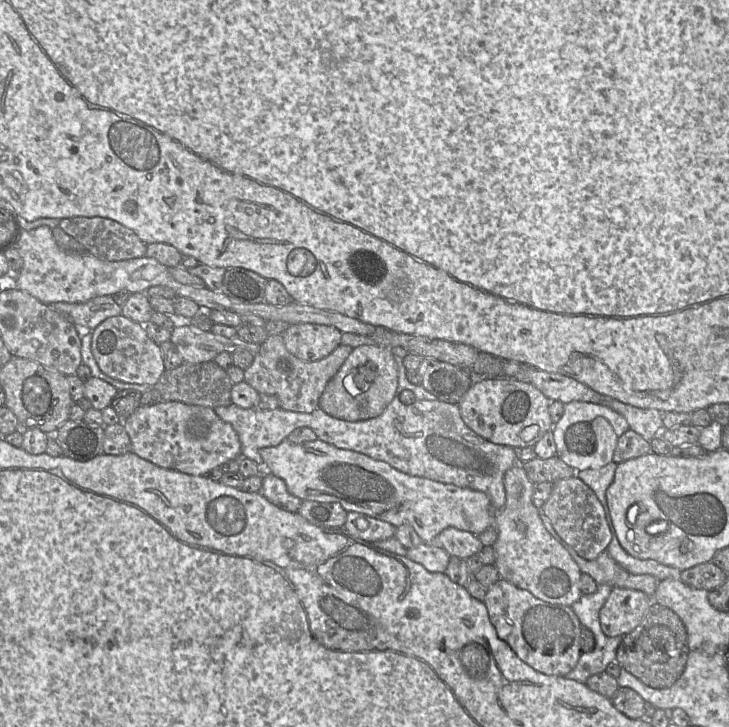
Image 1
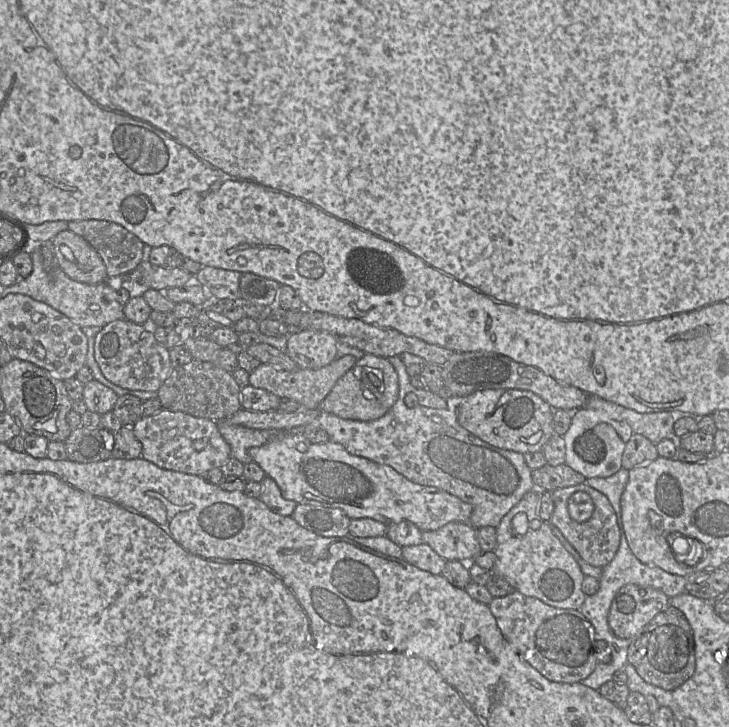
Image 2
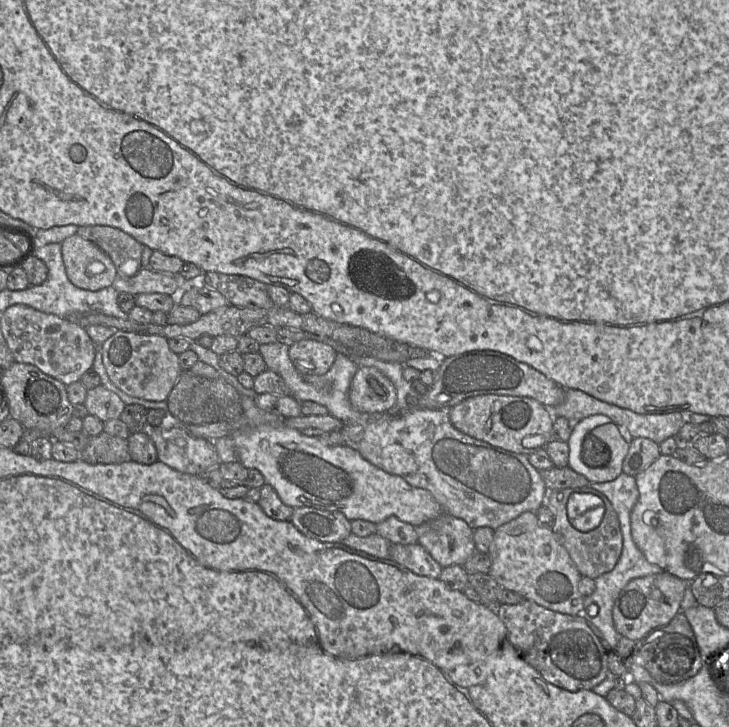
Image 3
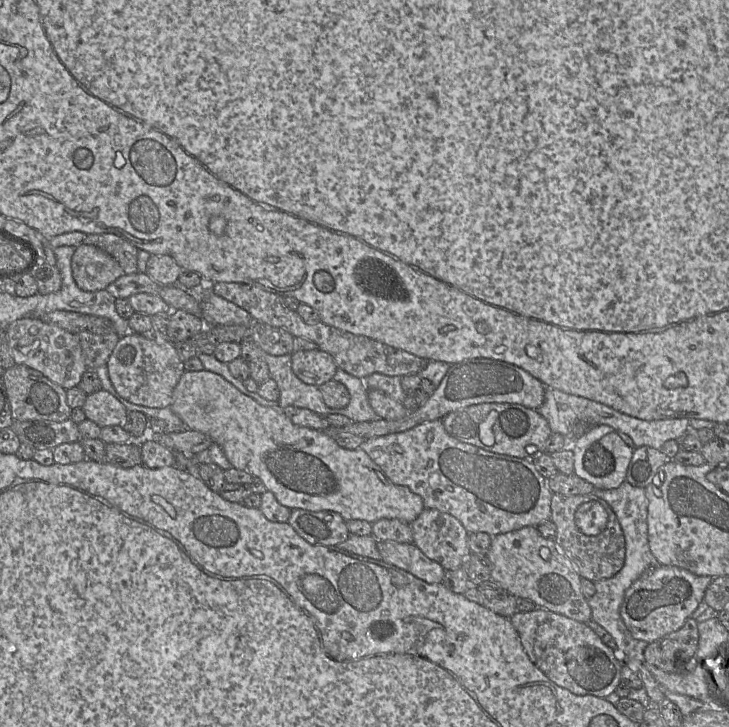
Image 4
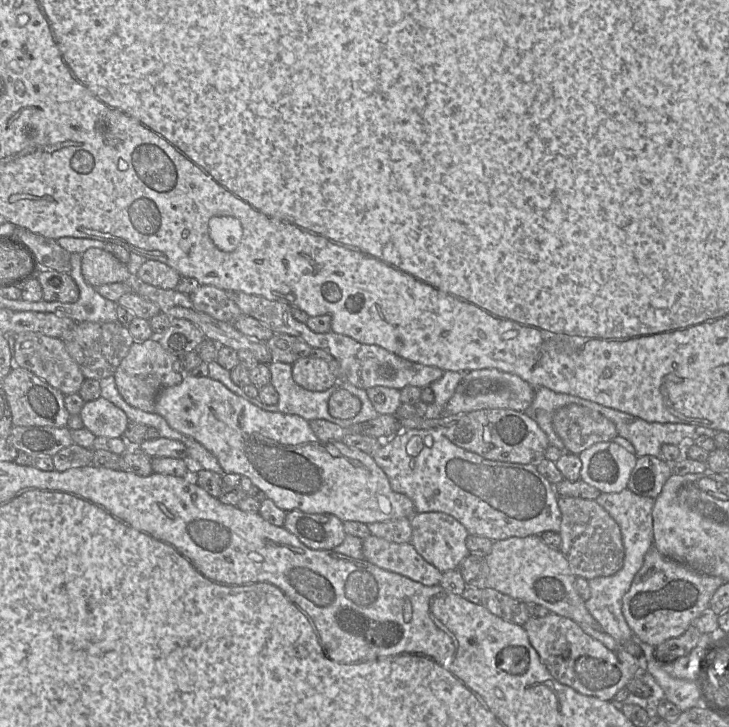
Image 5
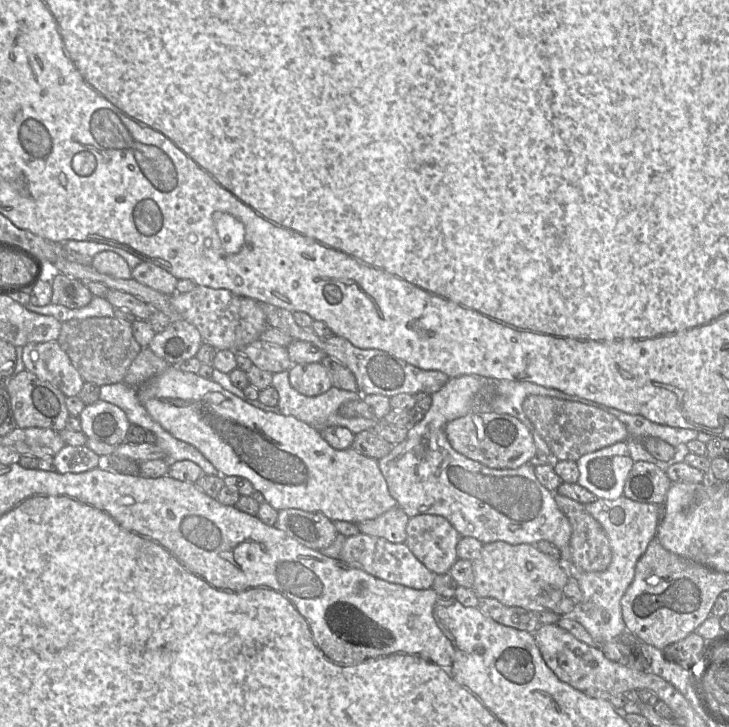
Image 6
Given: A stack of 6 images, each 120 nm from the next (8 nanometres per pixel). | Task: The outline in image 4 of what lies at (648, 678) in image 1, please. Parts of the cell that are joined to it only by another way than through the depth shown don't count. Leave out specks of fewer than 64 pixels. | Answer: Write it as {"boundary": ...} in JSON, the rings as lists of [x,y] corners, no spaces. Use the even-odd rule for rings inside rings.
{"boundary":[[[688,618],[676,632],[648,643],[644,649],[644,660],[665,672],[689,674],[697,666],[699,630],[697,620]]]}

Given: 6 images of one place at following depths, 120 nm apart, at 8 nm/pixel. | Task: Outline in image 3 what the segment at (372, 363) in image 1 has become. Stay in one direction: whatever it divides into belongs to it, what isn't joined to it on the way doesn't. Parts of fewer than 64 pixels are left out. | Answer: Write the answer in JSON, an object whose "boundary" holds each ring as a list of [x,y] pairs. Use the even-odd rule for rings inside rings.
{"boundary":[[[374,367],[358,368],[350,389],[351,406],[362,413],[384,413],[395,407],[397,394],[391,380]]]}

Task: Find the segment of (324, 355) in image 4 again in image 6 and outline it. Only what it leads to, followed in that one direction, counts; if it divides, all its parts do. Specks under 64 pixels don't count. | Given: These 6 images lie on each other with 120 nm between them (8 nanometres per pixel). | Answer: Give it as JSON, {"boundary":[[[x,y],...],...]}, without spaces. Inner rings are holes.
{"boundary":[[[321,362],[292,364],[289,381],[295,390],[305,396],[318,396],[333,386],[329,373]]]}

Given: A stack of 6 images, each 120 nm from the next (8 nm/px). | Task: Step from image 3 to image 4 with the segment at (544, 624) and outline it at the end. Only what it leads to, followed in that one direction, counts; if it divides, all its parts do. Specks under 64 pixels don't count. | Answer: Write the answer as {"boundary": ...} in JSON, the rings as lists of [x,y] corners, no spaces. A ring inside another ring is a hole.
{"boundary":[[[544,608],[517,612],[509,620],[530,661],[554,684],[576,695],[600,698],[608,697],[617,689],[623,664],[586,623]]]}

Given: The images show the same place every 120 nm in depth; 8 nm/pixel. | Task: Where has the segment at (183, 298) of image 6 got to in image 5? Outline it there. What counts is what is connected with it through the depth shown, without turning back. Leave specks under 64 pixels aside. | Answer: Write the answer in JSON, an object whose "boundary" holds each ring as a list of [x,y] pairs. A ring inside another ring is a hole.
{"boundary":[[[200,285],[189,297],[196,310],[217,320],[232,324],[242,315],[230,293],[214,286]]]}

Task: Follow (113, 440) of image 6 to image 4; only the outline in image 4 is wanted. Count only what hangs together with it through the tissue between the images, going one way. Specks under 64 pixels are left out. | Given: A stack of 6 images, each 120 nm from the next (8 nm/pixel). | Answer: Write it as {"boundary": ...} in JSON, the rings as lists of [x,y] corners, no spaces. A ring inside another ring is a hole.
{"boundary":[[[103,389],[87,395],[82,409],[86,418],[101,428],[123,426],[128,412],[119,400]]]}

